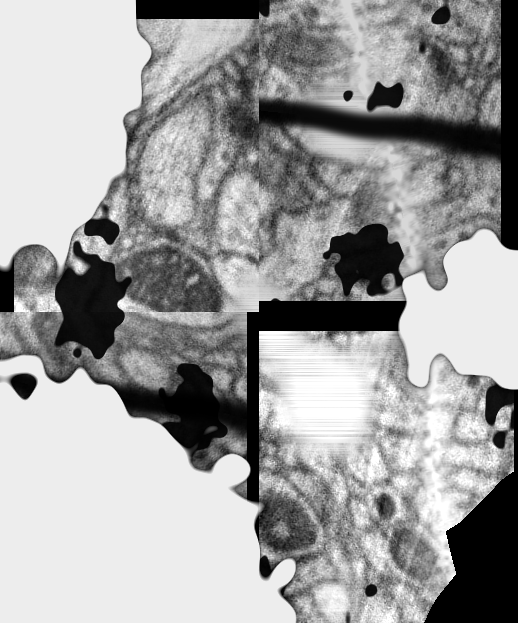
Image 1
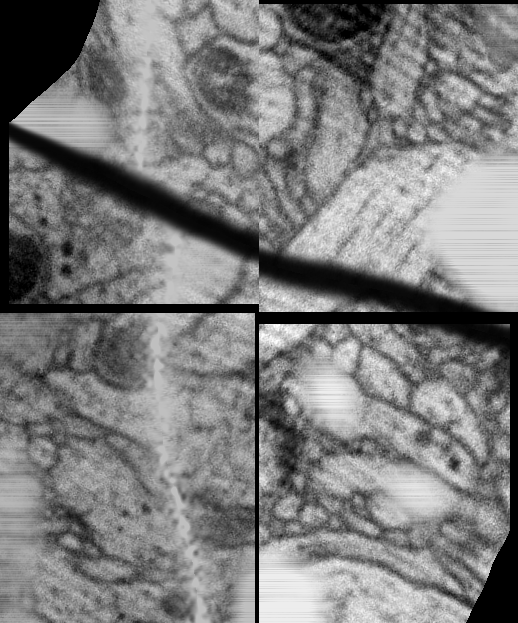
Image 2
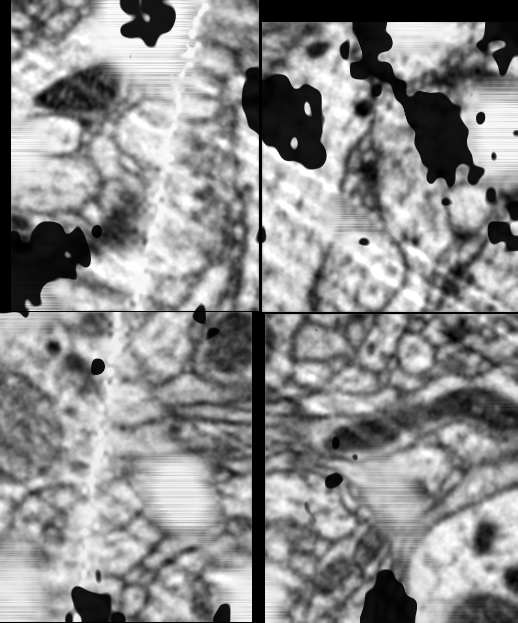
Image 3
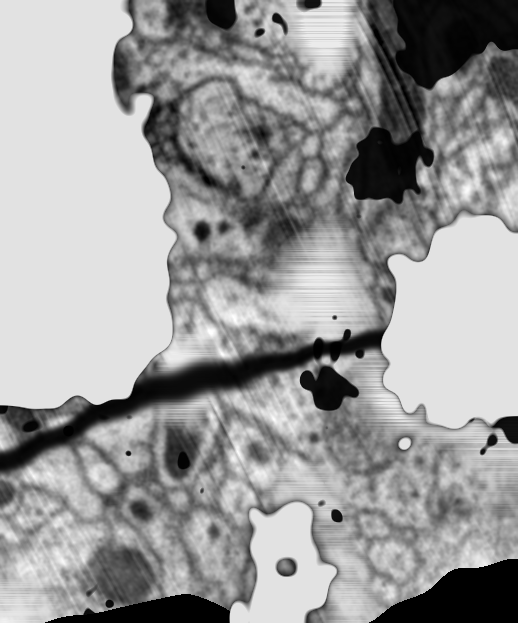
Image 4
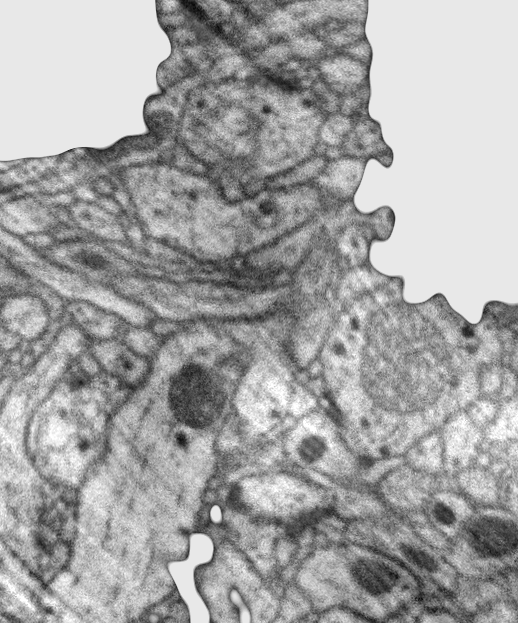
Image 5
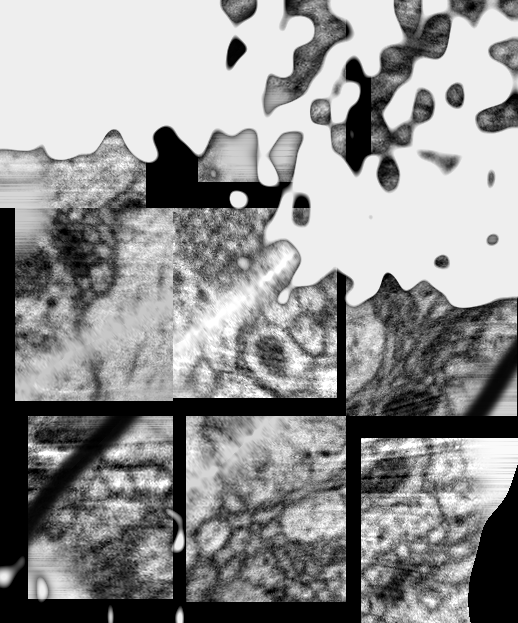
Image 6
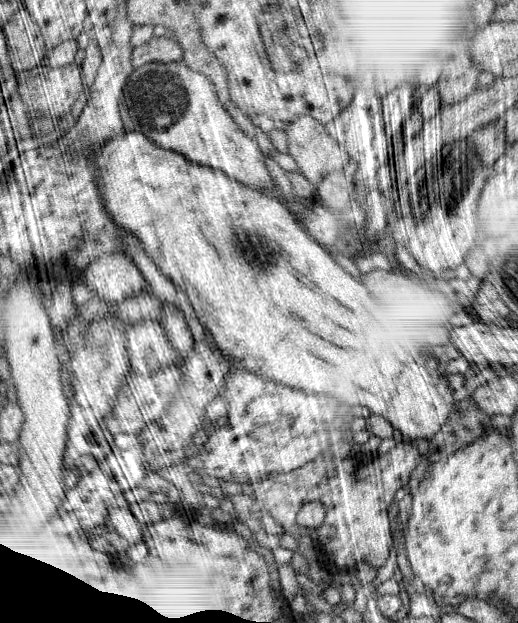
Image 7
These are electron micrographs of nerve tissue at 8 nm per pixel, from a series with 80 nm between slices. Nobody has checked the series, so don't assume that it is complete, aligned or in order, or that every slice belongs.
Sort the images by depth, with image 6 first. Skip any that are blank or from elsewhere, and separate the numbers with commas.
6, 4, 3, 5, 1, 2, 7

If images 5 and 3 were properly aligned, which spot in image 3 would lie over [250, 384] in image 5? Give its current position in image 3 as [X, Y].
[176, 364]

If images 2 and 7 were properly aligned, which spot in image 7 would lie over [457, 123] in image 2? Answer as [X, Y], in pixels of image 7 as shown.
[480, 400]

